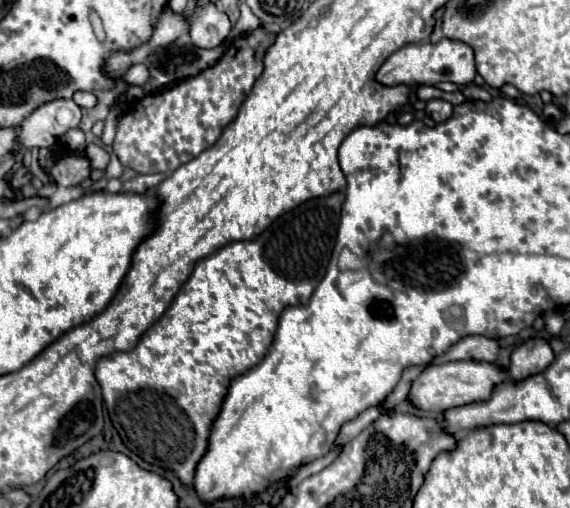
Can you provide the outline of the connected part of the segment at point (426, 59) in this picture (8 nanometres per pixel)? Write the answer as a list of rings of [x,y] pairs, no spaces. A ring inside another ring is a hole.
[[[442,39],[440,43],[410,43],[398,49],[384,61],[384,65],[376,71],[376,81],[382,85],[408,85],[408,87],[422,87],[422,85],[438,85],[440,81],[452,81],[456,85],[470,85],[476,77],[474,55],[466,43]]]

